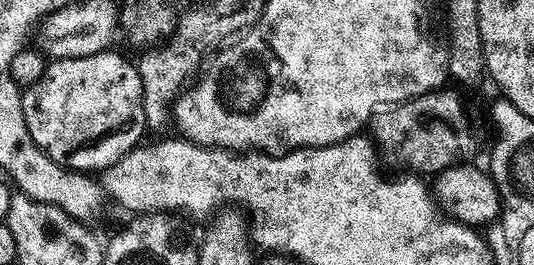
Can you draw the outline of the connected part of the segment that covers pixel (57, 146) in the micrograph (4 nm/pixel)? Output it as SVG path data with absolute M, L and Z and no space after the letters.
M112 50L95 52L91 56L65 56L48 63L45 74L37 82L22 89L25 126L37 142L37 146L53 162L72 172L88 174L102 173L104 168L113 166L145 136L147 123L143 109L141 74L134 63Z

